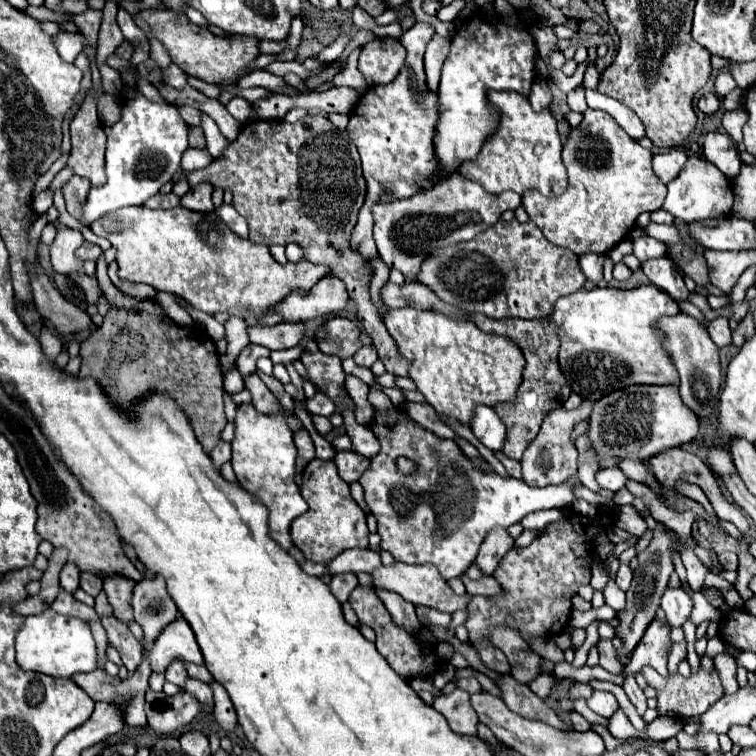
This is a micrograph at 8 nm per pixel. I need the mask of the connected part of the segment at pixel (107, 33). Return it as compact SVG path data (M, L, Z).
M107 1L103 7L103 21L99 31L99 47L97 47L97 67L107 63L107 57L115 53L115 49L125 41L119 25L117 25L117 3Z

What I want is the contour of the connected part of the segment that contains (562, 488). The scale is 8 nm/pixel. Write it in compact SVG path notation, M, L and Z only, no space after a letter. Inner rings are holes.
M397 409L391 411L391 415L385 421L385 415L375 413L375 419L369 423L369 429L375 433L375 437L381 443L381 451L371 459L371 469L363 473L359 479L363 491L365 491L365 503L371 509L371 513L377 517L379 535L381 535L381 549L387 549L395 561L401 563L431 563L439 569L445 581L459 577L467 571L467 567L475 561L479 545L483 537L487 535L487 529L491 525L513 525L521 521L525 515L541 511L541 509L565 509L571 507L577 499L575 487L581 485L579 475L569 477L561 485L551 487L529 487L527 483L513 479L513 477L499 477L497 473L479 473L475 465L467 461L467 457L459 451L455 441L445 441L435 437L431 431L423 429L421 425L413 423L411 419L397 413ZM397 457L409 457L419 465L417 477L407 477L399 473L395 467Z

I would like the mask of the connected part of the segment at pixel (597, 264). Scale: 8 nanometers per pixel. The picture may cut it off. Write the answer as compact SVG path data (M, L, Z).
M583 255L583 257L579 257L579 267L581 267L581 271L585 273L585 277L589 279L589 281L593 281L593 283L599 283L601 279L603 279L603 259L605 257L599 257L599 255Z

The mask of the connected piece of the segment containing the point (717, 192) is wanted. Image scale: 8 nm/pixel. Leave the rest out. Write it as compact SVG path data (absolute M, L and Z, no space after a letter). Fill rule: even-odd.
M689 155L689 161L679 173L679 177L667 185L667 197L665 197L663 209L671 213L673 217L693 223L693 221L703 221L703 219L727 217L727 213L731 211L731 201L733 201L731 181L713 163L697 155Z

